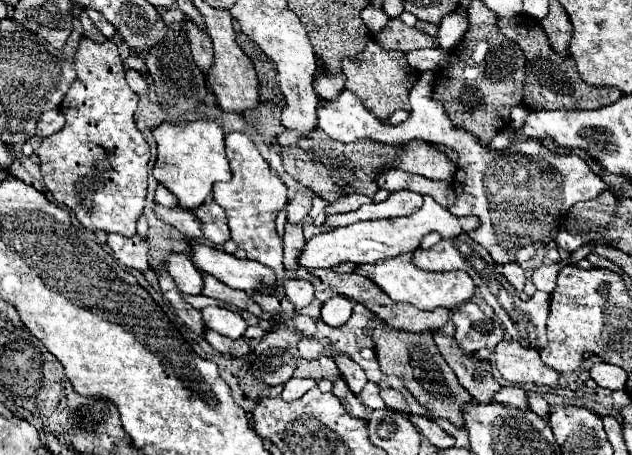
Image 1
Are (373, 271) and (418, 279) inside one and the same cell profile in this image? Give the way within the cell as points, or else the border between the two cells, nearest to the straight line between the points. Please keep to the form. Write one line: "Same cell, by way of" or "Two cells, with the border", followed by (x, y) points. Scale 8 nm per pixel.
Same cell, by way of (418, 277)

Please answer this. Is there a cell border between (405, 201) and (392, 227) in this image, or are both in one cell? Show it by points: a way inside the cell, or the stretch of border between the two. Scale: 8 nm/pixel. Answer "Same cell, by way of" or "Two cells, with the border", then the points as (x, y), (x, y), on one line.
Two cells, with the border (324, 230), (333, 230), (334, 228), (349, 226), (361, 221), (409, 216), (424, 205), (423, 197)

